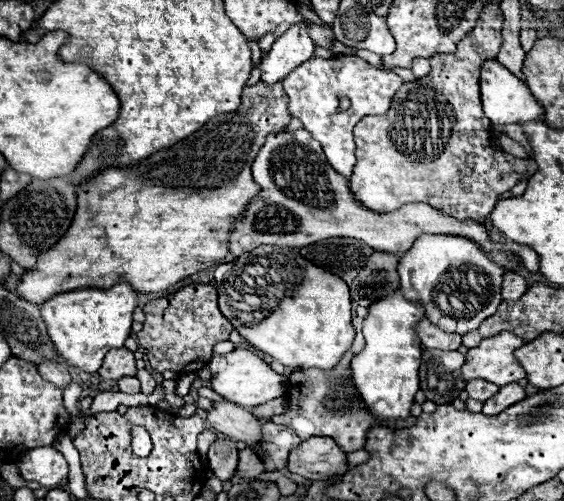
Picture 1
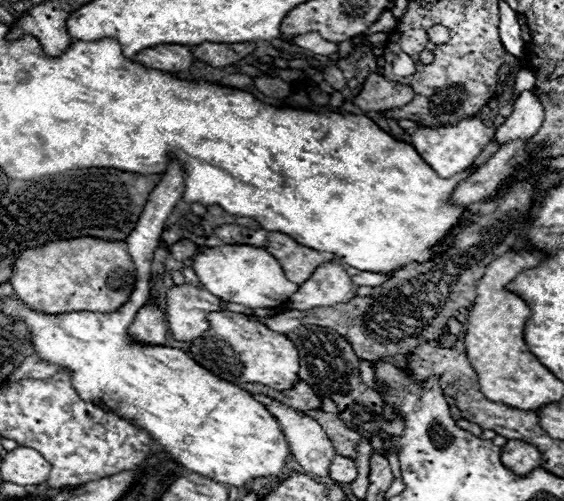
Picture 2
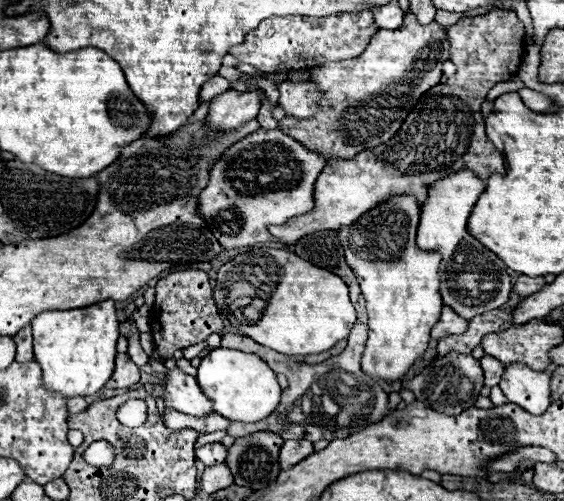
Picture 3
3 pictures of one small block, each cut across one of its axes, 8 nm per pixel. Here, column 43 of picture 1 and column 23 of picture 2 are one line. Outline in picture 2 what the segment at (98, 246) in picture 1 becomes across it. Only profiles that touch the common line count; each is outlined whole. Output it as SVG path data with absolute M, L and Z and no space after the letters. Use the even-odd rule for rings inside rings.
M76 238L48 242L22 252L14 262L12 280L16 296L32 310L42 314L68 312L116 312L130 300L136 284L136 268L126 242L106 242L96 238Z

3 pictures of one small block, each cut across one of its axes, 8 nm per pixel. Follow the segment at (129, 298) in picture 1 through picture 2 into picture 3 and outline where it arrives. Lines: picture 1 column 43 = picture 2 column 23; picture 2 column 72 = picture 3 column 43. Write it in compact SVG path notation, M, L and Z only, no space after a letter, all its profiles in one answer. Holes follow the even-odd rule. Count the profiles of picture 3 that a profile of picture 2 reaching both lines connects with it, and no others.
M102 300L98 304L76 308L76 310L50 310L42 312L32 320L34 332L34 356L42 366L42 384L48 392L56 392L62 398L76 396L94 396L104 388L114 372L114 356L116 356L116 340L118 340L118 318L112 300Z

